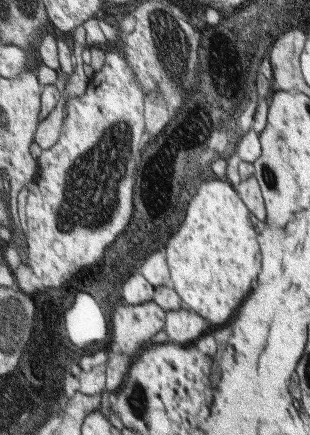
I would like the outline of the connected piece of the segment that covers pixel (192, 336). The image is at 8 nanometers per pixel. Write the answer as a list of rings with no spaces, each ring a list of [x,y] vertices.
[[[183,307],[167,312],[164,331],[168,335],[167,341],[184,344],[186,341],[196,340],[204,335],[208,331],[209,324],[200,314]]]

